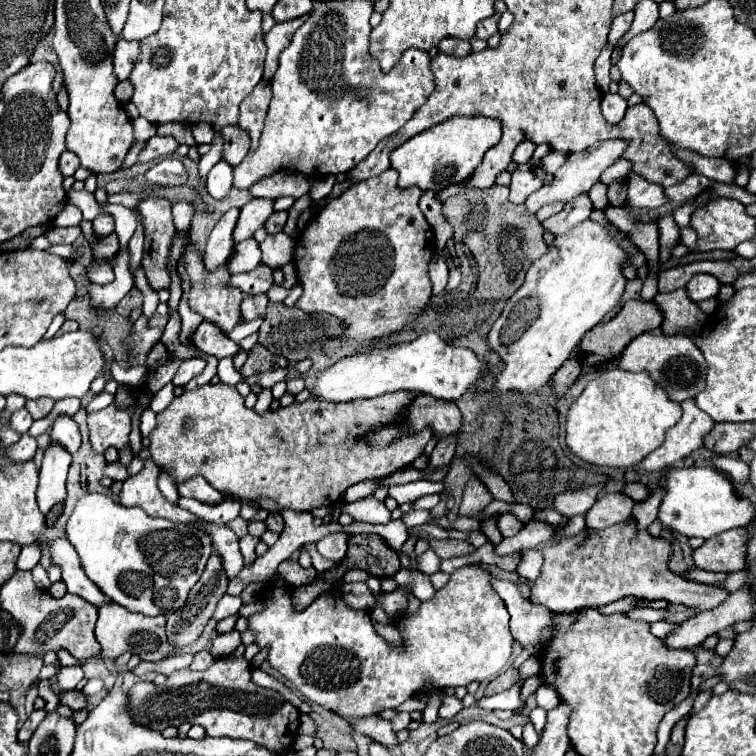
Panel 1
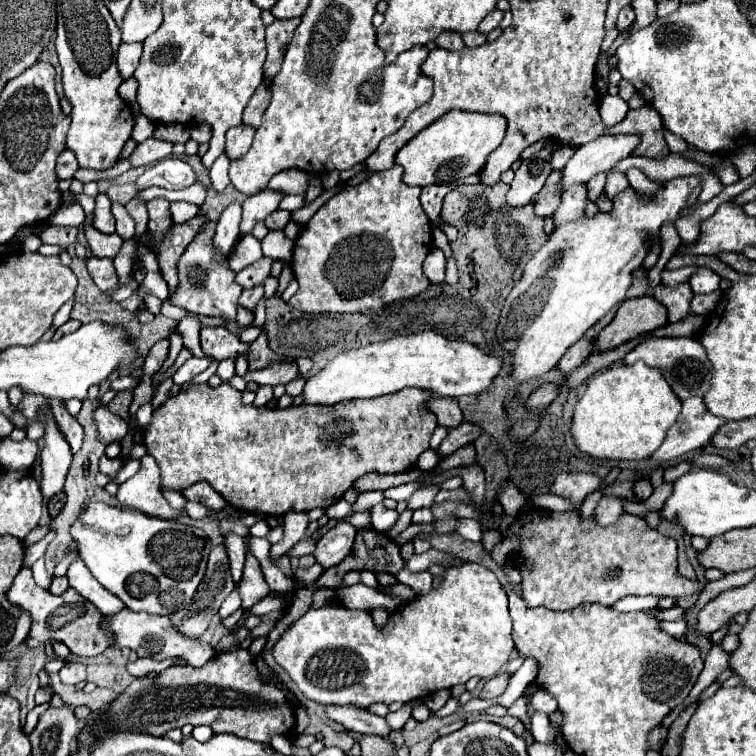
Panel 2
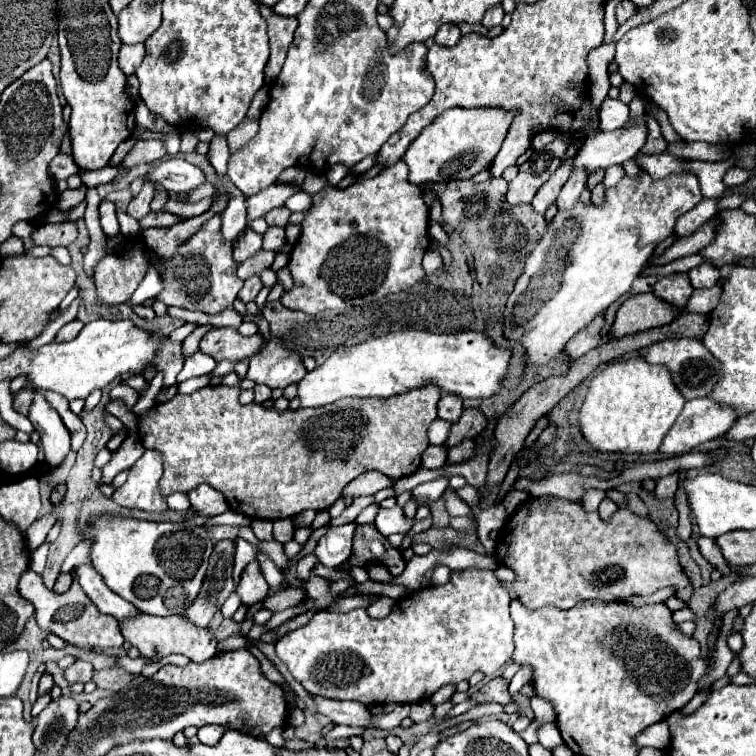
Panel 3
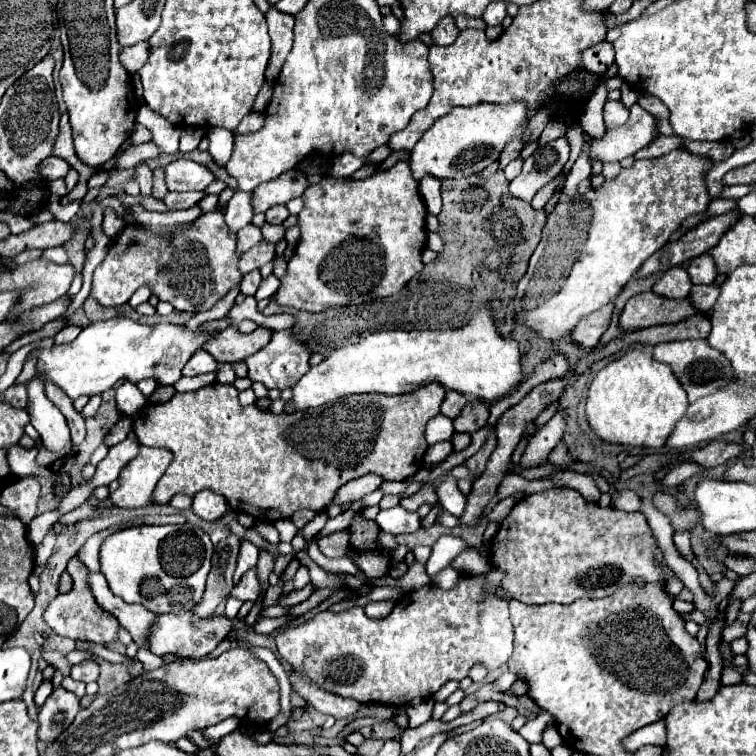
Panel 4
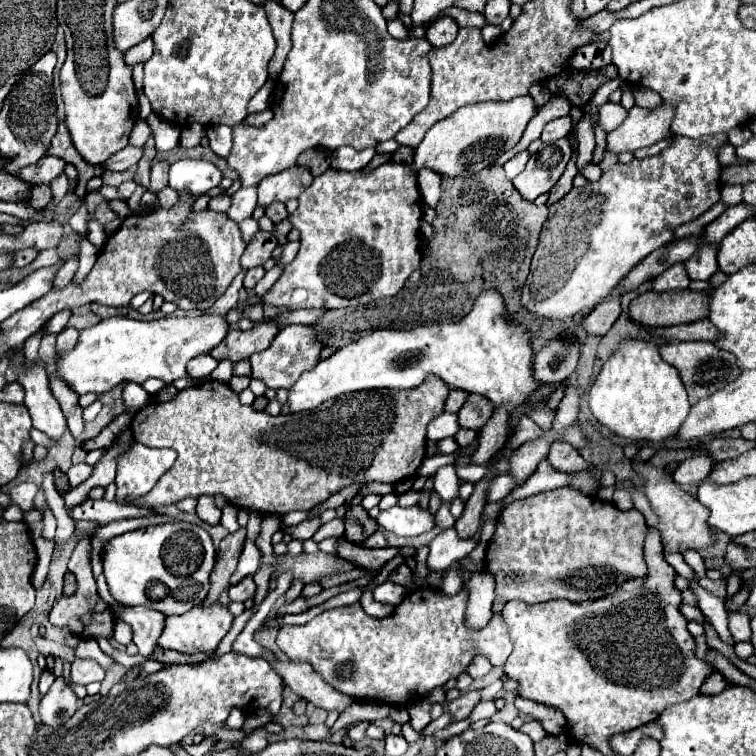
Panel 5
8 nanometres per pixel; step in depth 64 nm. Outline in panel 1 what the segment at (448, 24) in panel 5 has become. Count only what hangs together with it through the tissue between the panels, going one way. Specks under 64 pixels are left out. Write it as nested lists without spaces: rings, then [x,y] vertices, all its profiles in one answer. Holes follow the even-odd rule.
[[[448,36],[448,38],[440,40],[438,50],[446,52],[446,54],[454,54],[454,56],[466,56],[470,52],[470,44],[468,44],[468,40],[460,40],[460,38]]]

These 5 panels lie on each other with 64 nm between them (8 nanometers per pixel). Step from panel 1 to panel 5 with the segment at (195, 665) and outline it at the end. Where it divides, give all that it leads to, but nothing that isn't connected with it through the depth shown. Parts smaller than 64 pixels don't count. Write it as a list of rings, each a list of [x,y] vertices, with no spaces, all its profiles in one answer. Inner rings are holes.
[[[220,600],[212,602],[210,606],[196,606],[192,610],[188,610],[186,614],[180,616],[168,616],[168,624],[158,640],[158,644],[162,648],[170,648],[170,650],[178,650],[182,654],[196,654],[196,652],[212,652],[218,642],[226,636],[226,632],[232,626],[234,616],[228,610],[228,604],[222,604]]]

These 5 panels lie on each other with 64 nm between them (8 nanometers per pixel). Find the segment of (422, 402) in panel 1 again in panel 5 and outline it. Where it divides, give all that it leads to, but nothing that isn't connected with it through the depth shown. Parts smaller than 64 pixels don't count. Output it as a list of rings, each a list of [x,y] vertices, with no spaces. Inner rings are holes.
[[[450,390],[450,396],[446,400],[444,410],[446,412],[458,412],[462,408],[462,404],[466,402],[466,398],[468,398],[468,394],[464,390]]]

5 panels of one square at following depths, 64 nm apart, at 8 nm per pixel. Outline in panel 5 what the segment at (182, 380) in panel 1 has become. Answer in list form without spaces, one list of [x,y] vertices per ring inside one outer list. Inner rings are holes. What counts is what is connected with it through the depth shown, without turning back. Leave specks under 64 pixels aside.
[[[208,354],[208,356],[196,356],[196,360],[188,362],[188,376],[192,378],[206,378],[210,372],[218,366],[218,362]]]

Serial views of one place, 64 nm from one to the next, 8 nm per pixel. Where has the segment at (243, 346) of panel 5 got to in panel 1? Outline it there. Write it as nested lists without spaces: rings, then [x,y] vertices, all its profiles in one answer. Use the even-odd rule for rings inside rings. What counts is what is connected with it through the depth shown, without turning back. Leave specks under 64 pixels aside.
[[[202,322],[198,330],[192,334],[192,342],[206,354],[212,354],[216,358],[226,358],[226,356],[236,356],[240,352],[240,346],[230,340],[216,324],[212,322]]]

